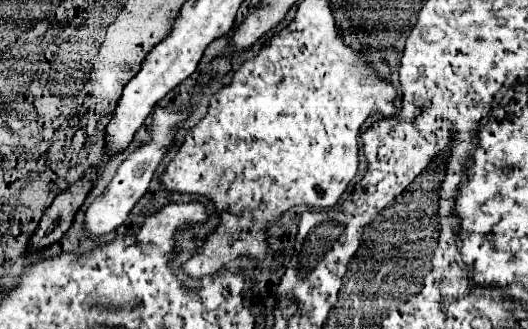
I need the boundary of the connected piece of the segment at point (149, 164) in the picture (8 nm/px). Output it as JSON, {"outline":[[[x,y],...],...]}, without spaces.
{"outline":[[[155,108],[153,110],[153,138],[149,144],[141,146],[139,150],[135,150],[117,170],[117,174],[113,176],[111,184],[107,186],[105,194],[101,194],[85,212],[85,222],[83,222],[83,230],[91,236],[105,236],[113,230],[117,230],[129,216],[131,208],[135,206],[135,202],[147,192],[149,182],[153,178],[153,172],[157,168],[157,164],[161,162],[163,154],[169,150],[169,146],[173,144],[173,130],[177,124],[181,124],[185,120],[185,114],[177,114],[177,112],[167,112],[163,108]]]}

